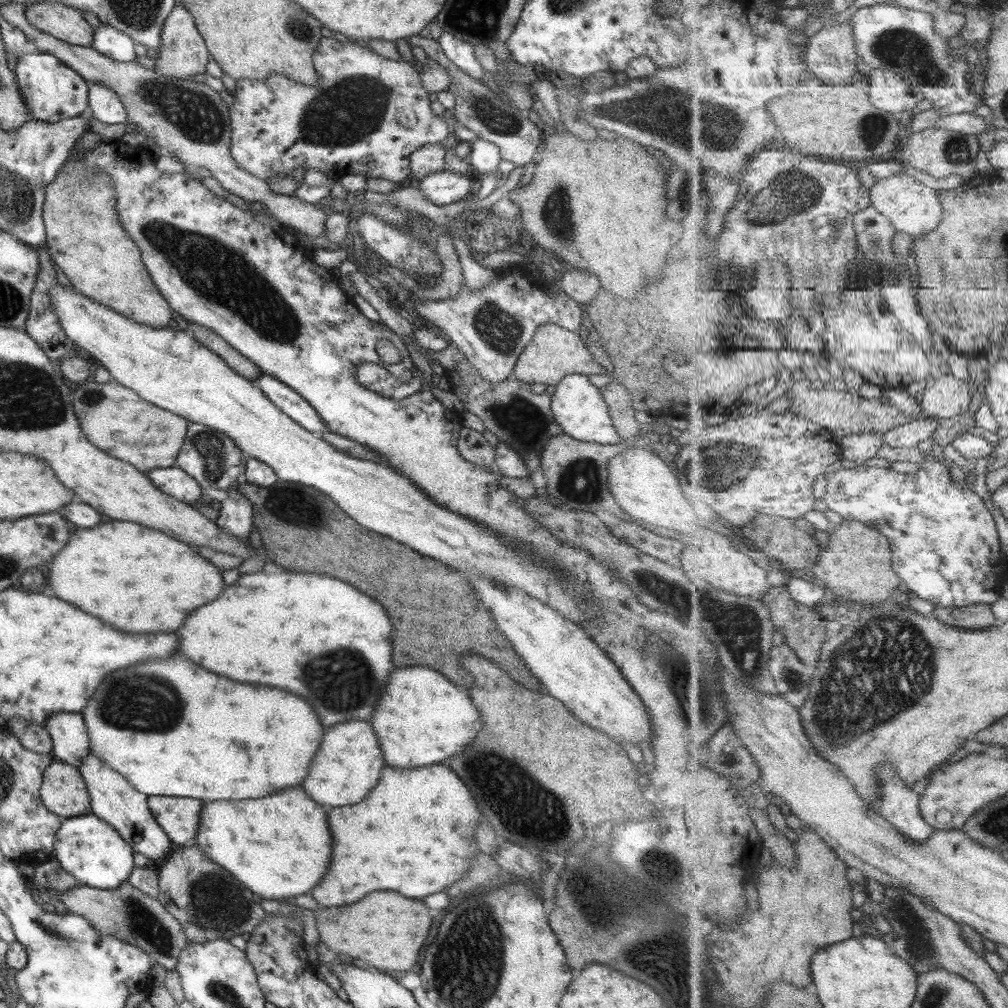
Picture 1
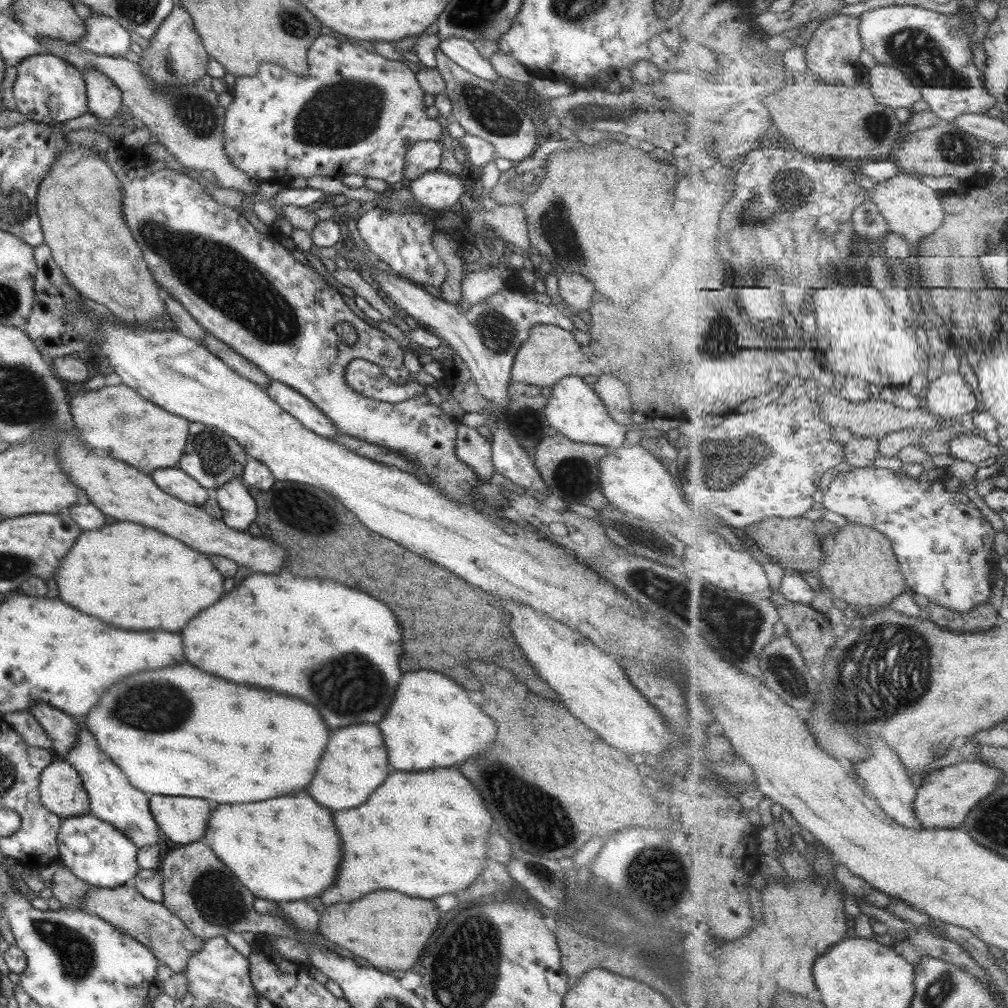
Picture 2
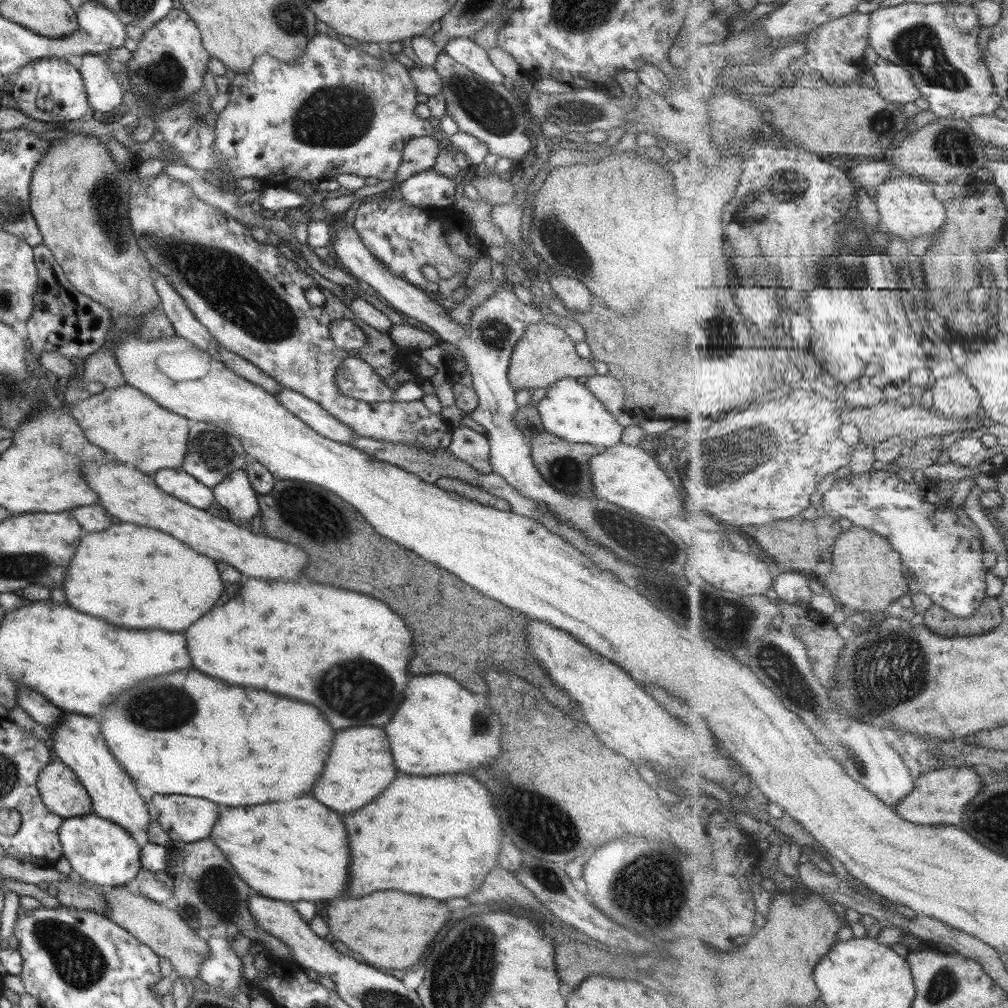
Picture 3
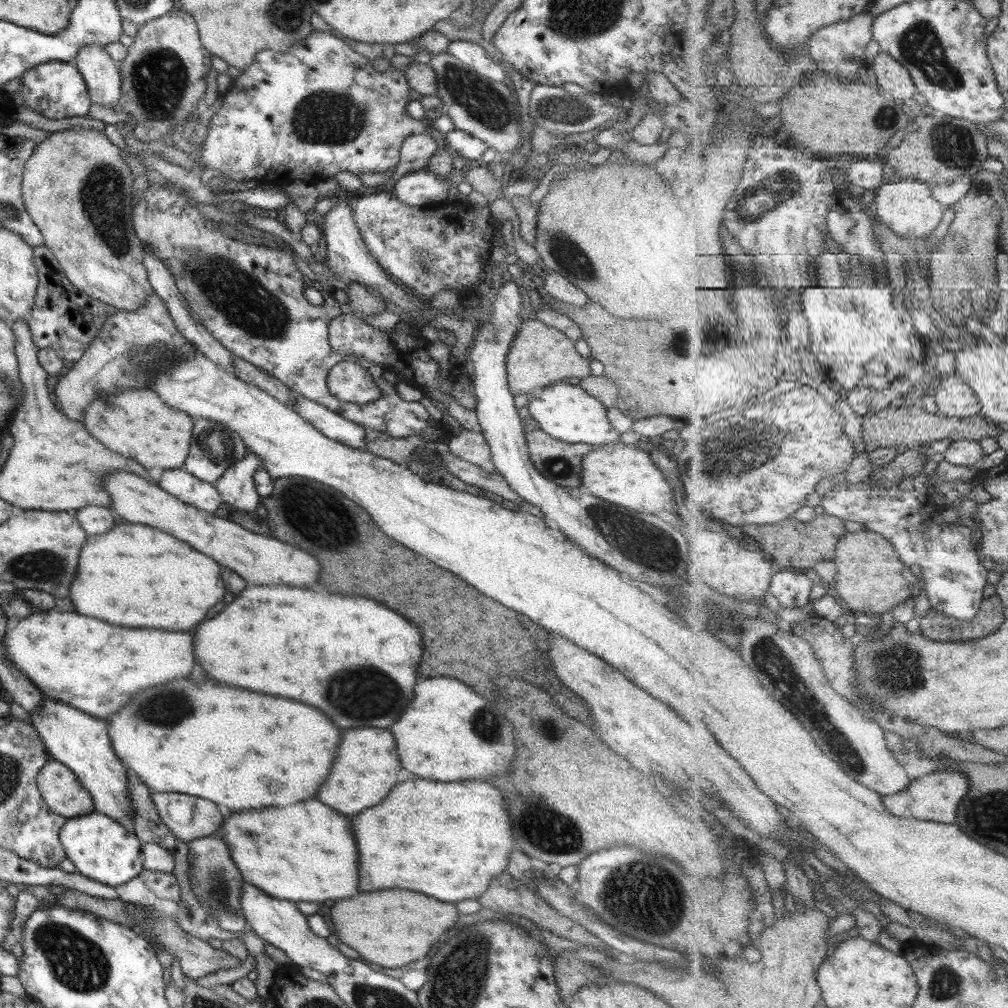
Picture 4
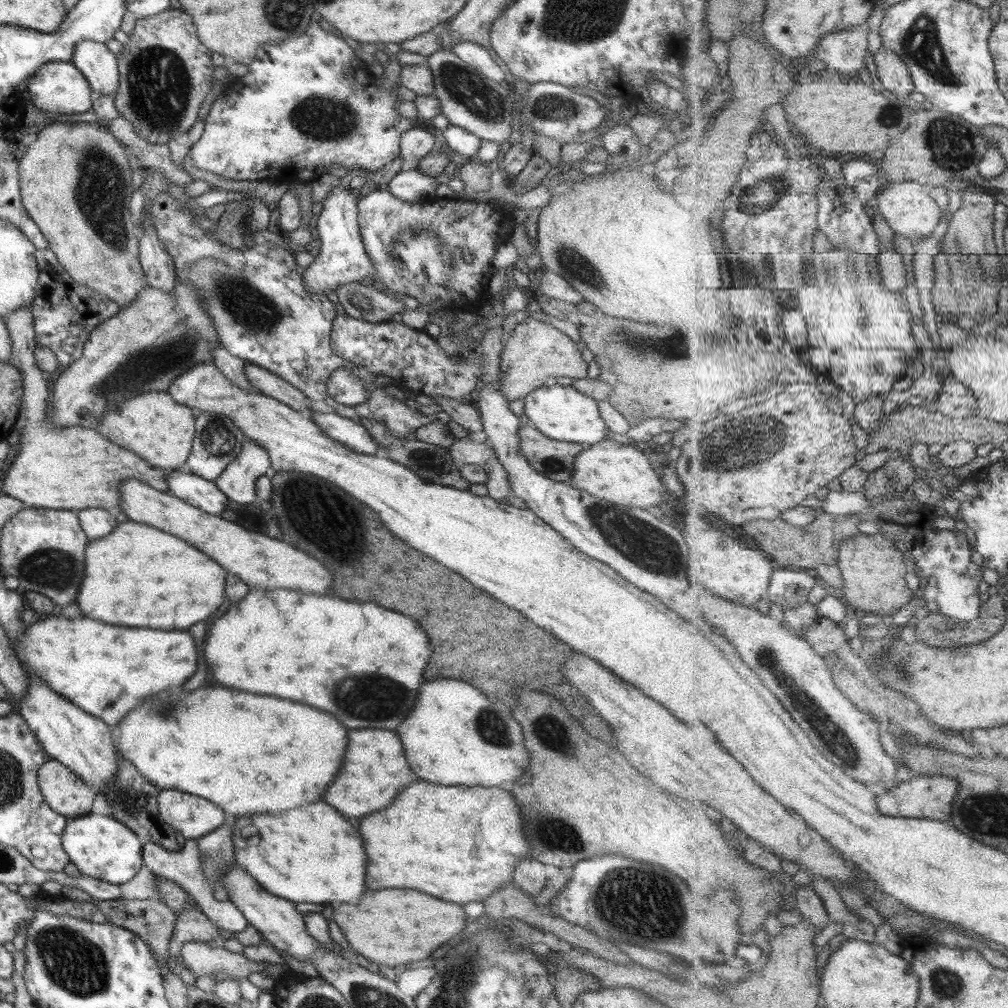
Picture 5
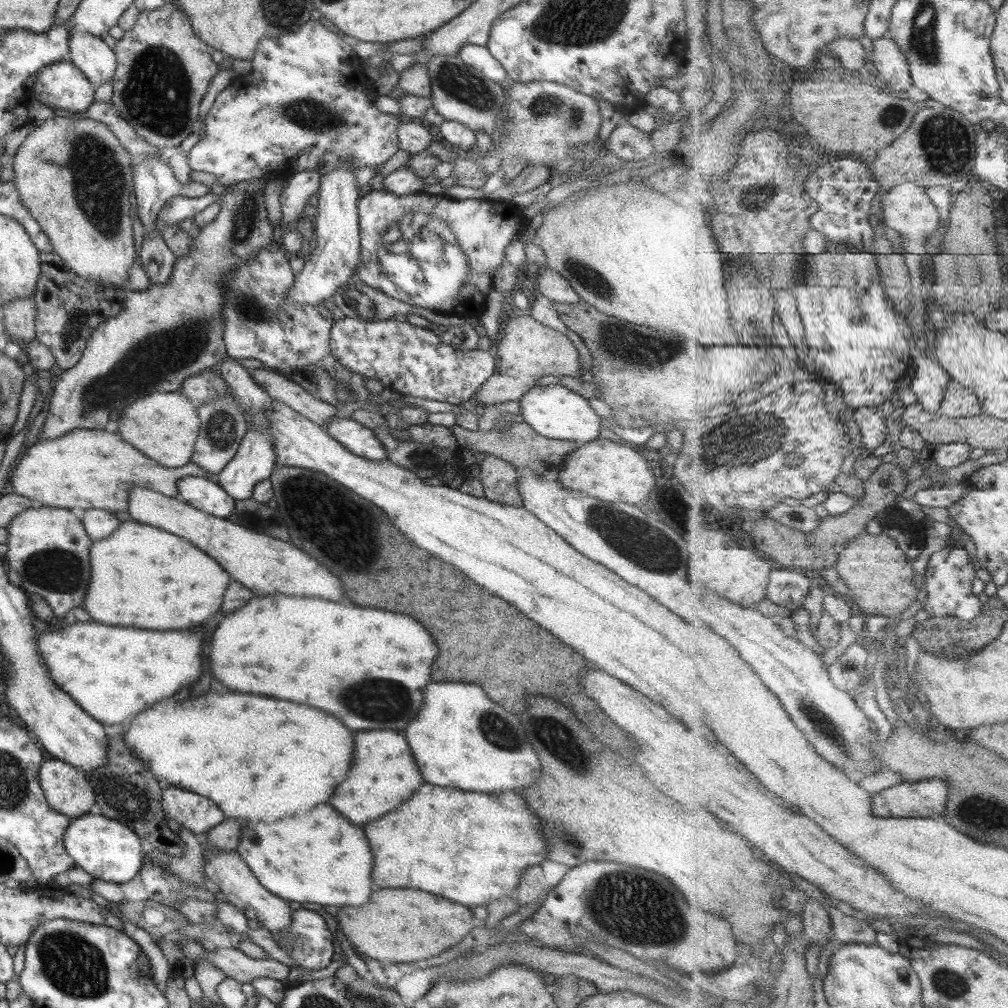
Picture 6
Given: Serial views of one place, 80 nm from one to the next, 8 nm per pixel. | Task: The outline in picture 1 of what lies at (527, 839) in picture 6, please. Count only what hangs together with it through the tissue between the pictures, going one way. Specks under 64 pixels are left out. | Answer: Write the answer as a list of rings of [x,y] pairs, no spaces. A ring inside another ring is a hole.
[[[441,763],[419,768],[384,766],[381,778],[355,806],[333,808],[329,814],[333,854],[325,878],[313,888],[313,898],[321,906],[337,906],[361,900],[373,890],[393,890],[407,898],[425,898],[441,892],[466,874],[478,853],[473,830],[483,820],[471,792],[455,773]]]

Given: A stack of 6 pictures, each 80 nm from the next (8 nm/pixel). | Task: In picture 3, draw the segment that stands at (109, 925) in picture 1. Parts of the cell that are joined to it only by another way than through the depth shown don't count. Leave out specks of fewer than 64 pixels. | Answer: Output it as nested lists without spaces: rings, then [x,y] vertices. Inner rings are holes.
[[[124,885],[107,888],[107,891],[103,891],[103,896],[106,898],[105,917],[148,946],[159,958],[166,958],[175,976],[188,979],[197,977],[199,965],[208,957],[209,947],[205,936],[193,930],[182,919],[178,911],[168,909],[143,895],[135,896]]]

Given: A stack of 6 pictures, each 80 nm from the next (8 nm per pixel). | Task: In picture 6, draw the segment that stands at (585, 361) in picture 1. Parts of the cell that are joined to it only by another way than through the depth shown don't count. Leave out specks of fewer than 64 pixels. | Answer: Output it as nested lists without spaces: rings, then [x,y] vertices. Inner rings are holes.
[[[516,311],[502,323],[503,336],[496,344],[492,375],[476,390],[481,406],[517,402],[541,376],[580,376],[577,350],[564,334],[533,320],[527,311]]]

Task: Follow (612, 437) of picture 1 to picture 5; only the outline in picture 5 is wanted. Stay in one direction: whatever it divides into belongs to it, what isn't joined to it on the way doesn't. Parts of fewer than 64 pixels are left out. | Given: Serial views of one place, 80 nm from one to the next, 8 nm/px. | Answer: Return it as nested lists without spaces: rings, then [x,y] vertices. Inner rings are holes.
[[[553,383],[534,388],[523,398],[523,414],[529,422],[543,435],[551,440],[577,443],[577,444],[595,444],[601,439],[605,439],[605,430],[603,420],[597,411],[596,401],[583,396],[577,392],[571,385],[563,386]]]

